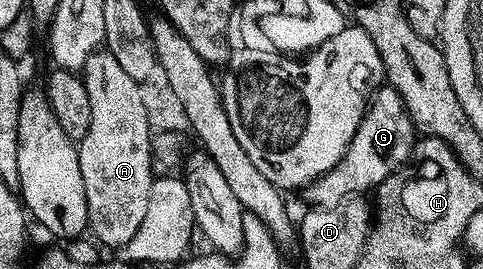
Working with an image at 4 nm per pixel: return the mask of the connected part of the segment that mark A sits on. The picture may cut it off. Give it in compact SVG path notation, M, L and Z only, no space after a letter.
M106 49L94 51L81 69L85 93L89 97L89 125L83 139L78 140L81 181L85 181L87 202L87 225L90 234L95 234L107 247L121 249L137 233L145 209L149 205L151 188L151 115L147 112L147 99L143 96L140 80L129 77L117 62L117 57Z

